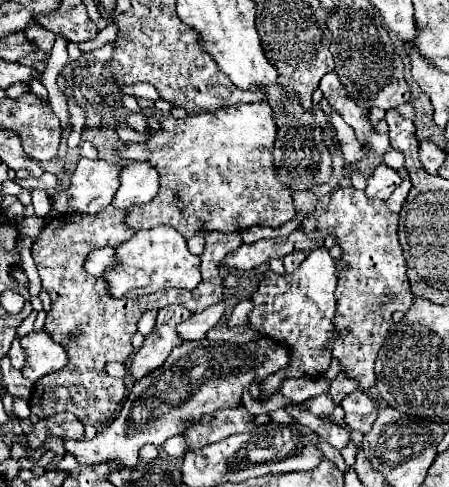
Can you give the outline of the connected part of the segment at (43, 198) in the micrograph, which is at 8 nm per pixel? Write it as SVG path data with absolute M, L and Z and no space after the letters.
M34 189L32 191L32 205L36 209L36 217L44 219L50 211L50 199L48 199L48 191L44 189Z

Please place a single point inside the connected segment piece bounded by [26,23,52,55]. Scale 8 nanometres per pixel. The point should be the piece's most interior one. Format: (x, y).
(42, 39)

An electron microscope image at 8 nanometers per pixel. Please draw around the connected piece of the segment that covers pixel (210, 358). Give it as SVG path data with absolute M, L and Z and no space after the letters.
M268 337L240 345L208 339L184 341L172 349L160 369L136 381L118 417L104 427L104 431L90 441L64 439L64 448L78 459L80 465L112 461L116 465L136 469L138 451L144 443L162 447L168 437L178 435L188 423L198 421L204 413L212 413L222 407L236 407L242 399L242 389L248 389L252 381L262 383L268 375L288 365L288 361L288 349Z

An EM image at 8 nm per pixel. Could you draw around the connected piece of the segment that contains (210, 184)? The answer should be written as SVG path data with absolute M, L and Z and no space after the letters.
M266 101L260 103L240 103L240 105L230 105L224 109L216 109L210 113L196 113L196 115L188 115L182 119L174 119L174 117L166 117L166 119L158 119L160 131L150 129L148 131L148 139L144 143L126 143L124 147L118 149L118 157L124 161L148 161L152 167L156 167L156 171L160 173L160 189L158 195L146 203L146 205L136 205L126 213L126 225L134 231L140 229L152 229L156 225L170 225L174 227L180 235L184 235L184 239L194 237L198 231L220 231L220 233L242 233L254 225L266 225L266 227L280 227L286 221L290 221L294 217L294 209L292 209L292 195L290 189L280 185L276 179L276 169L274 169L274 161L272 161L272 145L276 139L276 123L274 123L274 115L270 105L266 105Z

